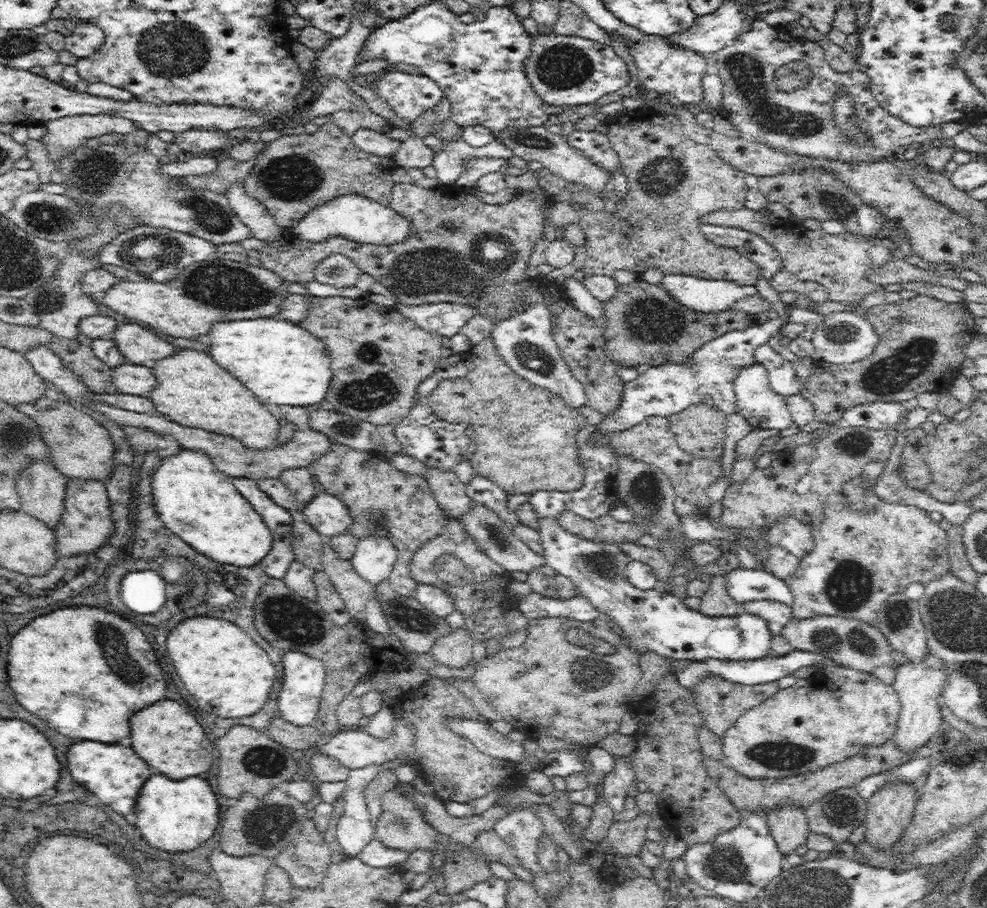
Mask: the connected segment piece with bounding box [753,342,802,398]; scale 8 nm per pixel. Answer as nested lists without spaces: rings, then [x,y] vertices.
[[[768,342],[756,346],[753,357],[755,362],[761,362],[768,369],[769,382],[776,393],[786,398],[801,393],[802,383],[796,377],[793,362],[784,359]]]

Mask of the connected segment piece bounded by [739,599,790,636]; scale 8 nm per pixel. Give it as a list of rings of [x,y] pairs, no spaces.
[[[752,600],[740,603],[739,610],[764,619],[764,623],[766,623],[766,627],[770,631],[770,636],[780,635],[783,628],[790,621],[790,605],[780,601]]]

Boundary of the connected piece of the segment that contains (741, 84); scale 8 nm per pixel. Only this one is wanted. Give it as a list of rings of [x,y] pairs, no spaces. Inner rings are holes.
[[[762,17],[755,20],[747,32],[740,33],[737,37],[718,51],[715,55],[719,77],[722,81],[722,94],[720,94],[720,110],[724,116],[737,127],[741,137],[744,139],[759,140],[766,142],[773,148],[786,150],[798,157],[817,161],[836,161],[842,163],[879,163],[880,161],[891,161],[899,156],[901,150],[917,143],[933,140],[937,143],[944,141],[942,121],[918,125],[910,124],[900,117],[893,115],[874,100],[870,88],[870,79],[862,71],[850,71],[846,73],[834,70],[825,55],[821,46],[811,42],[805,37],[800,39],[792,37],[791,40],[784,40],[786,34],[780,36],[776,27],[768,25]],[[802,61],[811,68],[811,80],[809,83],[791,92],[782,92],[774,87],[772,76],[774,71],[782,64]],[[846,95],[850,101],[850,114],[846,116],[846,123],[852,123],[856,132],[849,134],[837,120],[835,104],[839,97]]]

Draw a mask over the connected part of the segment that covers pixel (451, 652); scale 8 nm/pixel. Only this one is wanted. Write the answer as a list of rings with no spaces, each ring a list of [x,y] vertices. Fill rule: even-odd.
[[[463,628],[450,629],[446,634],[438,636],[432,644],[429,653],[439,664],[446,666],[465,668],[470,664],[472,657],[473,640]]]

